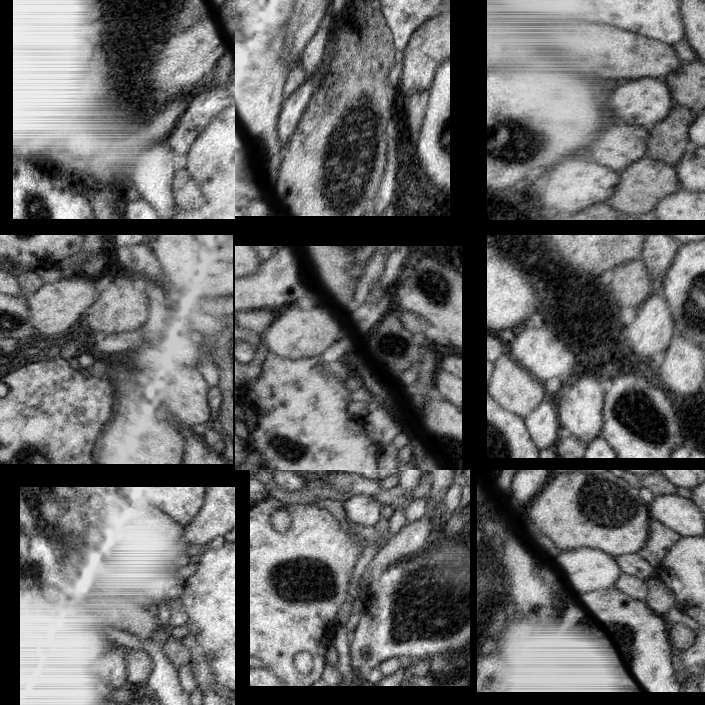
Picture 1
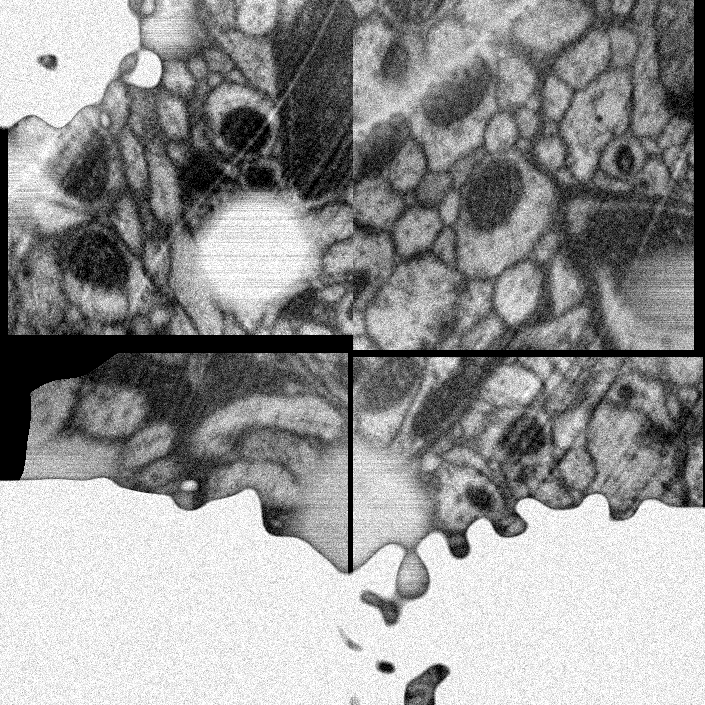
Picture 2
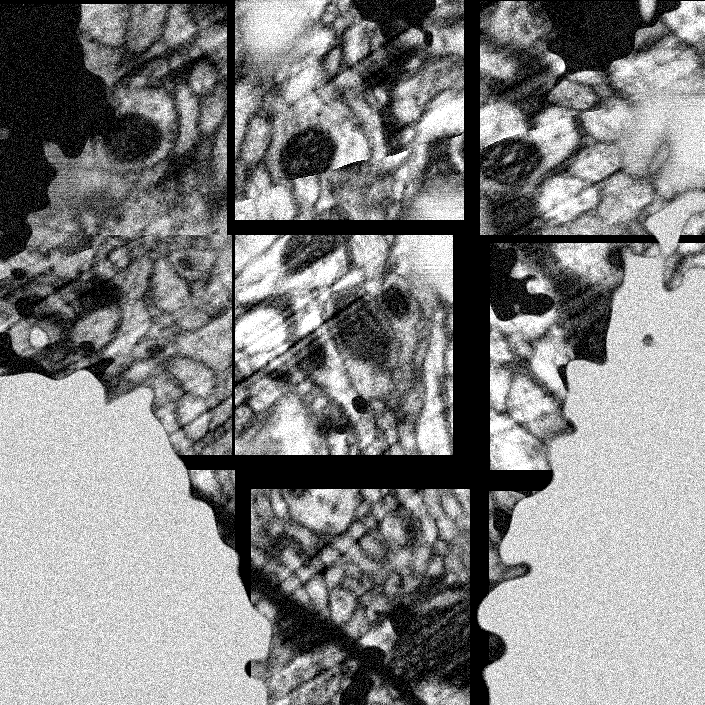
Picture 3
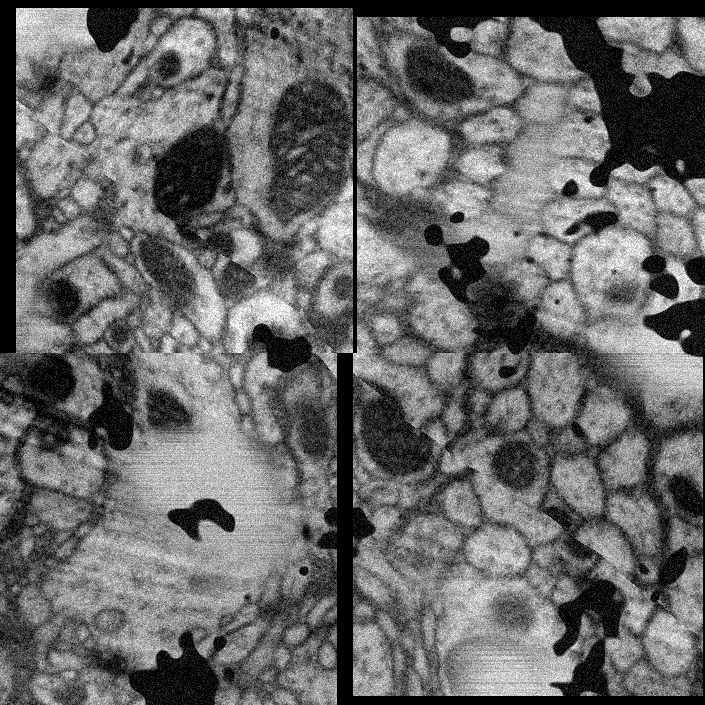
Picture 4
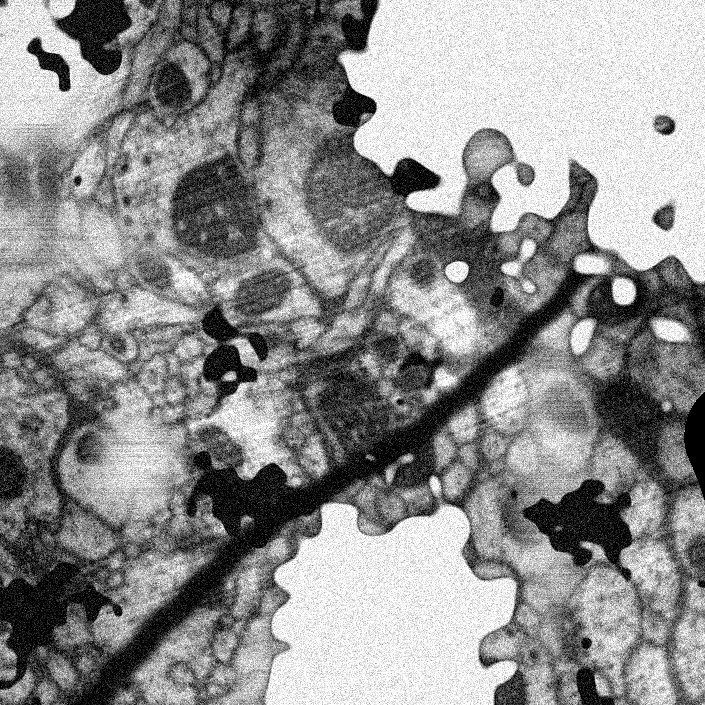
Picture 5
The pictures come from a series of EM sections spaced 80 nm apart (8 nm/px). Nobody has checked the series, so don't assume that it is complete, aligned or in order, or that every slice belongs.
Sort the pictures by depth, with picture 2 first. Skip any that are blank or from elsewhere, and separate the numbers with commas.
2, 3, 1, 5, 4

